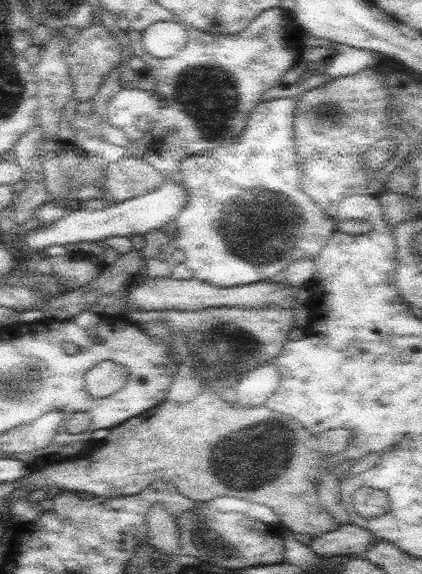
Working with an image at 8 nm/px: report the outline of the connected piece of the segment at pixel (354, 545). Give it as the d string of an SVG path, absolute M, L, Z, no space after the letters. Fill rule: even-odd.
M348 523L332 532L313 538L309 547L320 558L345 555L365 558L366 549L376 539L380 538L376 538L367 528Z

